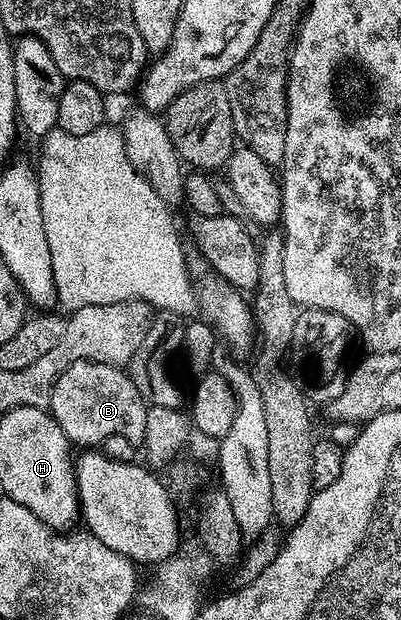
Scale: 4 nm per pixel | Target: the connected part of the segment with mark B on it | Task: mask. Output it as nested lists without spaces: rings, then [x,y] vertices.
[[[77,361],[63,371],[60,379],[56,379],[56,387],[52,387],[48,411],[74,447],[101,446],[108,435],[124,435],[133,445],[141,446],[148,420],[148,406],[140,391],[136,391],[136,383],[132,383],[129,372],[95,361]]]

